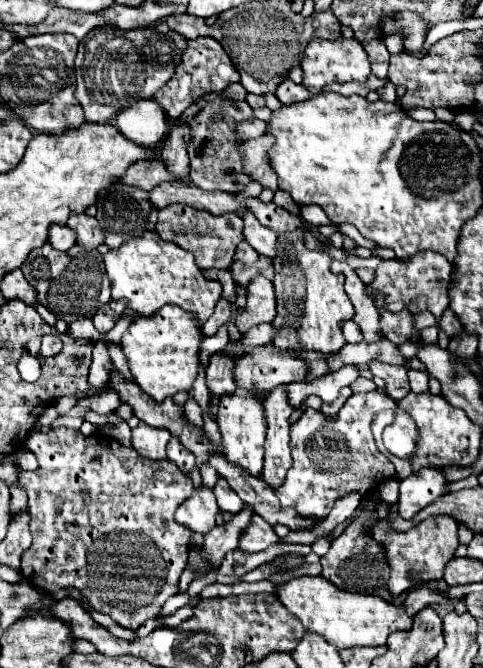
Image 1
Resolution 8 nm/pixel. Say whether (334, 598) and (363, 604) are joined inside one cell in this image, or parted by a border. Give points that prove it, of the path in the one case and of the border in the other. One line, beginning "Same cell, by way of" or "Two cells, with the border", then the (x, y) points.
Same cell, by way of (348, 604)

